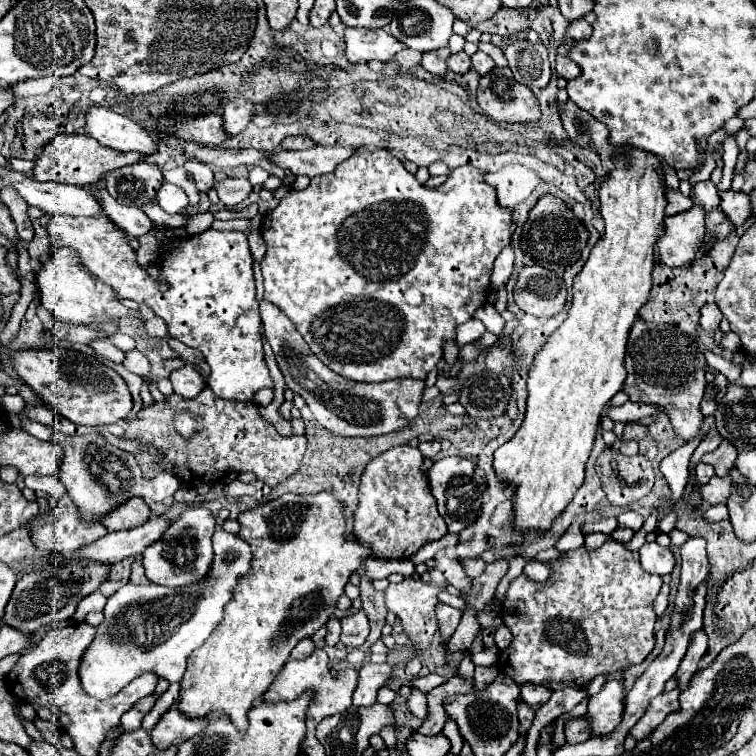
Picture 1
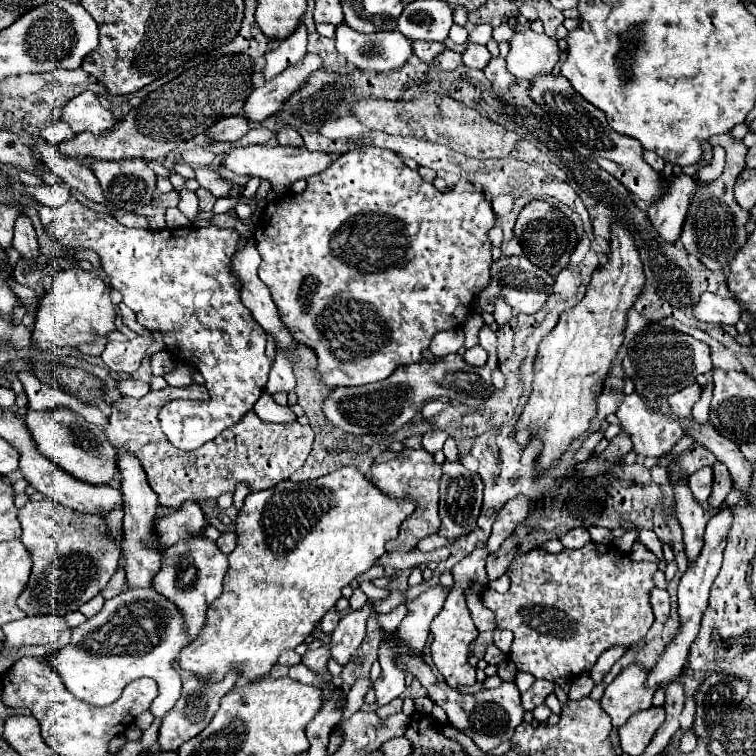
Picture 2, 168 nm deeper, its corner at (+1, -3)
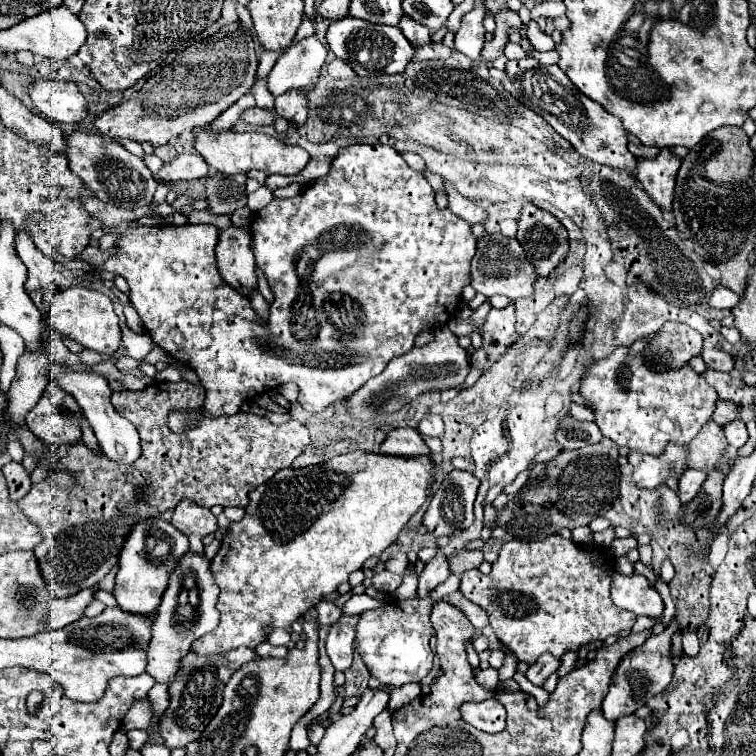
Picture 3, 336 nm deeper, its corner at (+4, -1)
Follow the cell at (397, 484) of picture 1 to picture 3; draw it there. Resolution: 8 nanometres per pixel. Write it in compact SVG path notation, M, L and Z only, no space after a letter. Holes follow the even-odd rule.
M398 427L388 431L386 439L380 445L380 453L384 455L402 455L402 457L420 457L430 455L430 449L422 441L416 429L412 427Z

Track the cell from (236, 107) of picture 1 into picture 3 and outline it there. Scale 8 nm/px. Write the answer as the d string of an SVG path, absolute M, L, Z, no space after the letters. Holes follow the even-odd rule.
M316 35L292 43L272 67L266 79L268 91L278 97L290 89L306 89L306 85L310 85L318 77L326 55L328 51Z

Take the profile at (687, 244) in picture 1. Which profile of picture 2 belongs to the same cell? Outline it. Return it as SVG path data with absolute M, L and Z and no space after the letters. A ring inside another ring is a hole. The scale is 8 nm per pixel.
M685 173L677 175L667 185L669 185L667 193L657 203L649 205L647 213L649 213L651 225L657 229L657 233L665 241L675 243L681 237L683 221L689 211L689 201L693 199L693 193L697 193L697 185Z

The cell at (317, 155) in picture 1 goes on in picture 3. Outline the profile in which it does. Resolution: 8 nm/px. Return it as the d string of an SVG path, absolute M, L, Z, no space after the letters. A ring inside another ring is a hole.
M204 129L196 131L196 141L194 149L204 157L204 161L226 173L226 175L236 175L236 173L248 173L252 169L260 169L268 175L278 173L278 175L298 175L304 165L310 161L308 151L304 151L298 145L286 145L276 137L268 137L264 133L236 133L236 131L222 131L222 133L210 133Z

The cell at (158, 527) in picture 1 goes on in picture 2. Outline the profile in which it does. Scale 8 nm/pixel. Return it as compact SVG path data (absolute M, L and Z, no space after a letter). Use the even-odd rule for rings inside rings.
M187 501L177 511L165 517L157 517L157 533L161 533L161 545L175 545L181 539L199 535L205 529L205 515L197 501Z

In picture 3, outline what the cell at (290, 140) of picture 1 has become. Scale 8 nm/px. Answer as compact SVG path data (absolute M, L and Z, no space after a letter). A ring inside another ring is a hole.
M286 91L286 95L276 97L276 111L282 115L286 121L294 125L304 125L308 107L306 107L306 93L304 91Z

